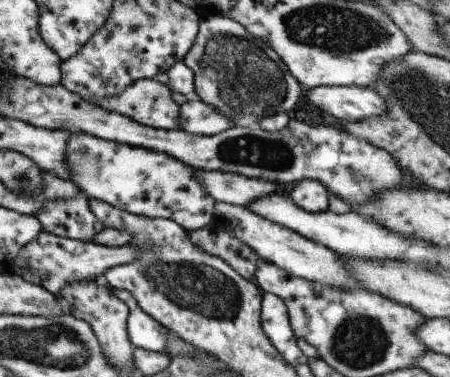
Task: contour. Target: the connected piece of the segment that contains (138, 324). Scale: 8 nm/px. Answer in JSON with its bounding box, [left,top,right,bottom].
[111,288,170,351]

